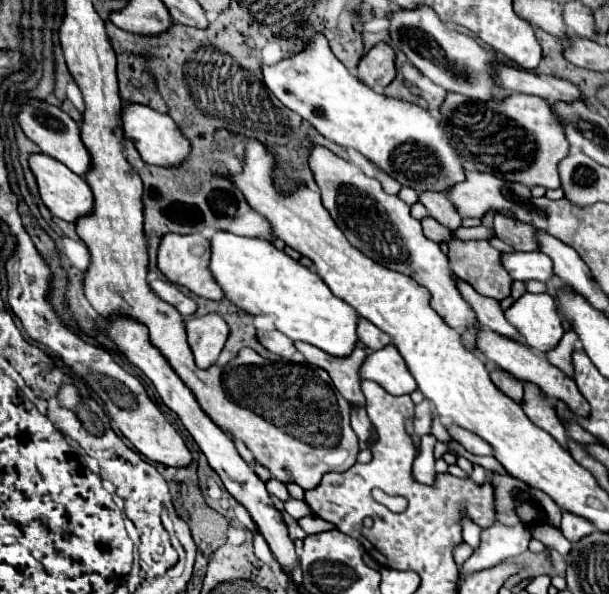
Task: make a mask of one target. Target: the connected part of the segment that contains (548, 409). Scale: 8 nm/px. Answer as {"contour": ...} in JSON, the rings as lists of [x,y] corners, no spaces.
{"contour":[[[525,385],[525,397],[521,401],[521,407],[523,407],[525,415],[537,427],[541,427],[547,433],[551,433],[563,447],[567,445],[567,433],[565,433],[563,425],[559,423],[553,405],[543,393],[539,393],[539,389],[535,389],[533,385]]]}

